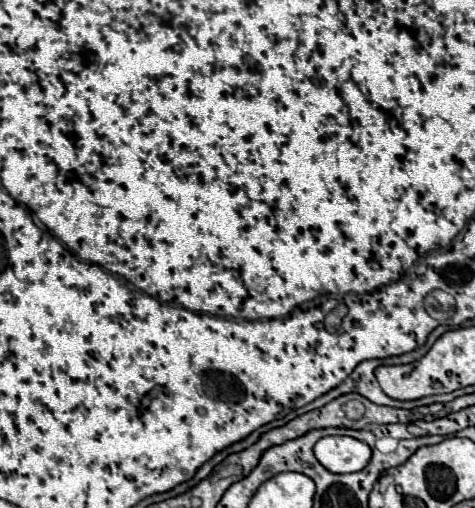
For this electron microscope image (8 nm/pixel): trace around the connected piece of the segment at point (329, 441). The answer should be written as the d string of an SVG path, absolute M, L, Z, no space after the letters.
M324 436L314 444L318 462L336 474L362 470L372 456L368 444L350 436Z

